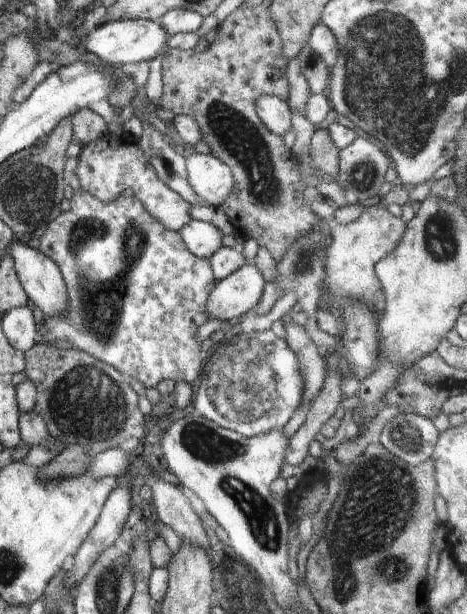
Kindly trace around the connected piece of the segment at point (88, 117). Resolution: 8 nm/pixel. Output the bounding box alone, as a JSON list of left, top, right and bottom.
[71,109,108,146]

